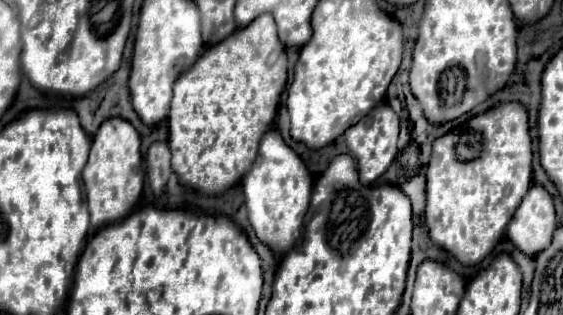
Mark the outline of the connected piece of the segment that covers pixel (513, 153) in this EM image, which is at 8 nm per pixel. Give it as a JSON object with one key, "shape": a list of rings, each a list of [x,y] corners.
{"shape":[[[501,103],[493,107],[491,111],[471,119],[469,129],[479,133],[483,139],[483,145],[477,157],[471,161],[461,161],[457,157],[457,145],[461,137],[457,131],[453,131],[435,141],[433,155],[429,161],[429,171],[427,171],[425,217],[427,217],[429,237],[439,249],[453,255],[461,265],[477,265],[495,249],[519,201],[523,201],[527,189],[531,187],[531,137],[529,137],[529,125],[527,125],[527,111],[523,105]]]}

